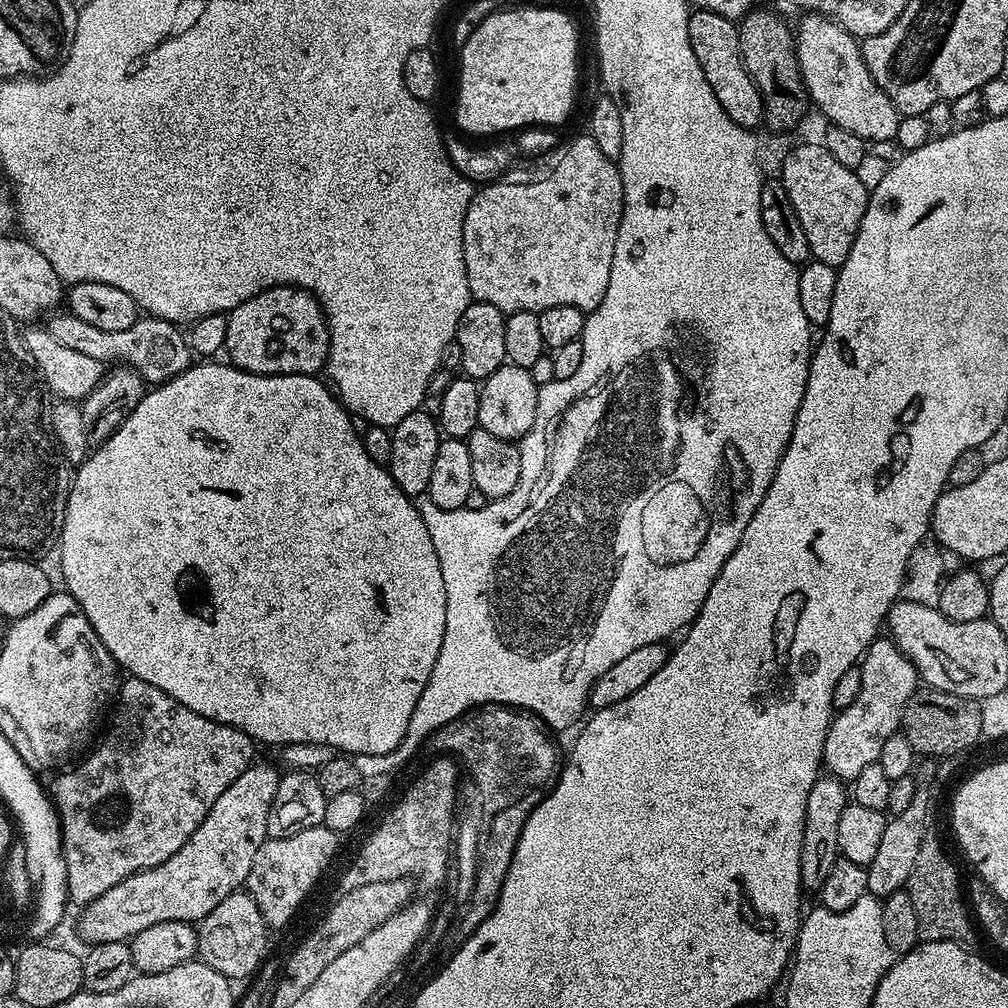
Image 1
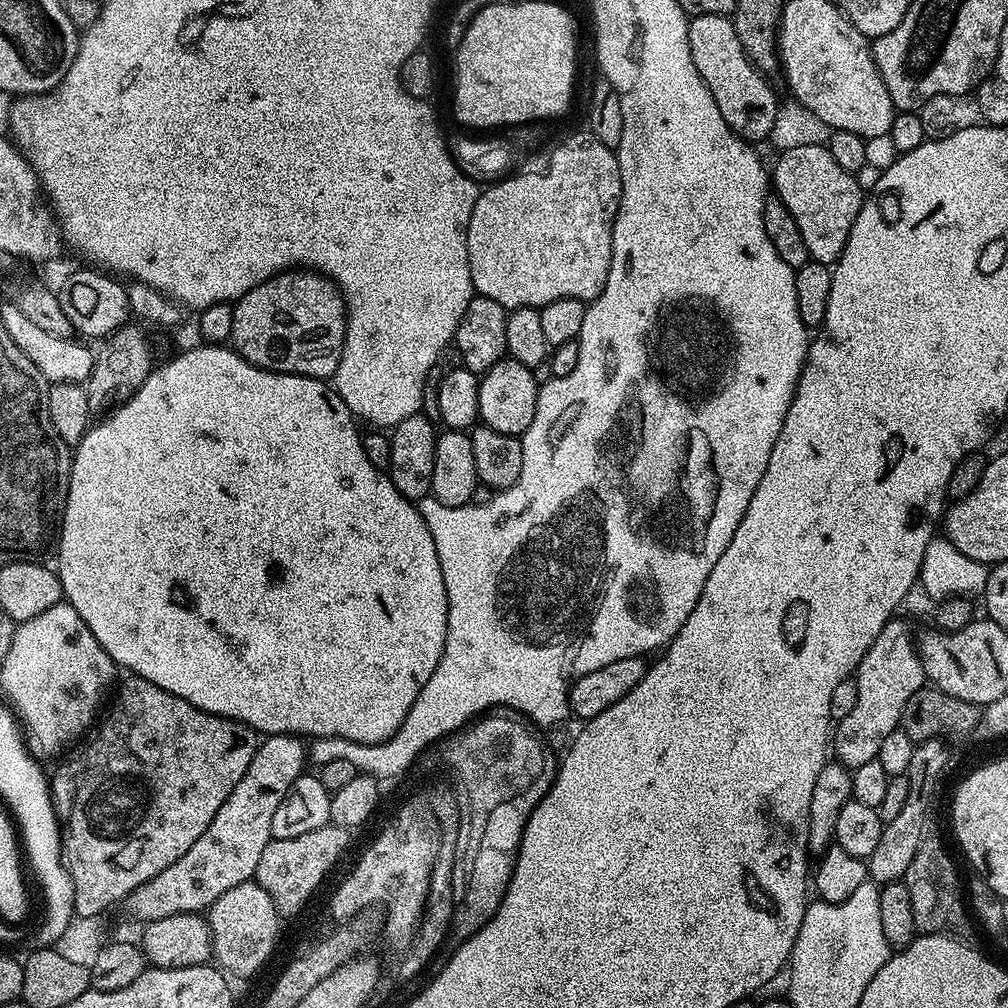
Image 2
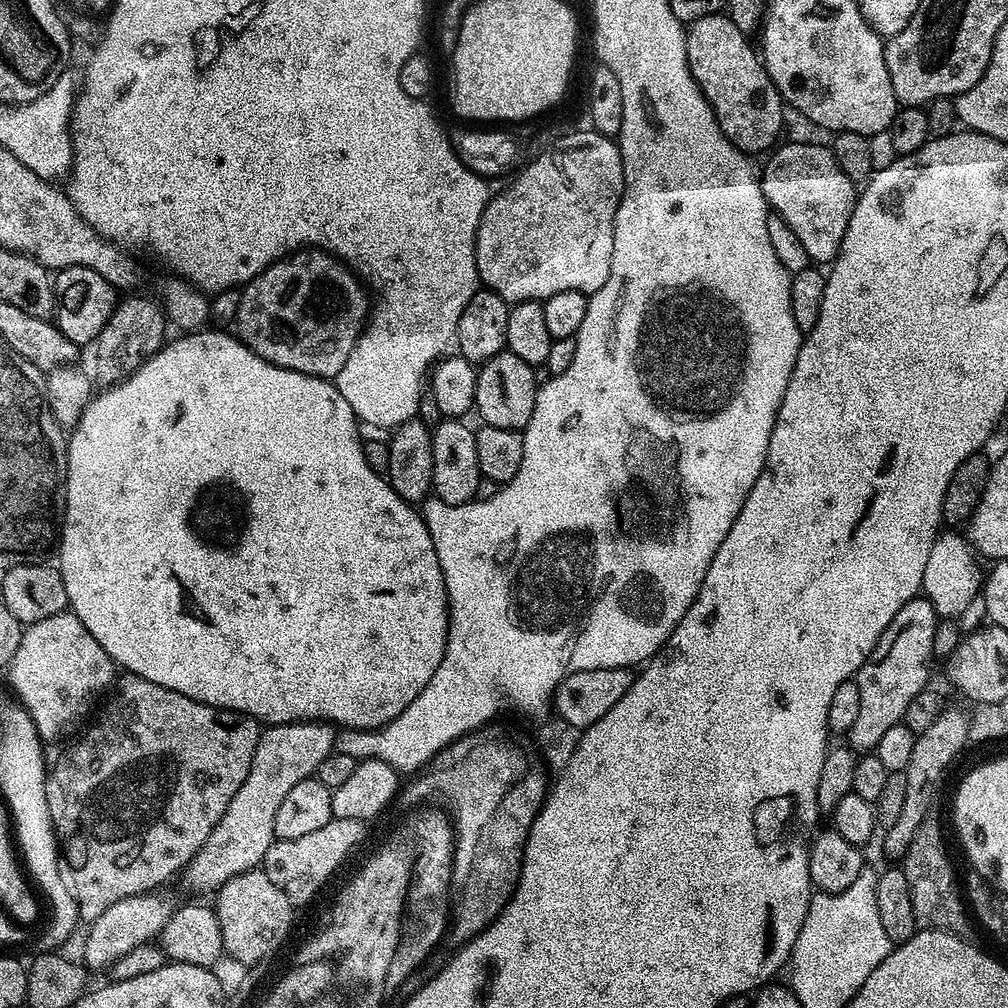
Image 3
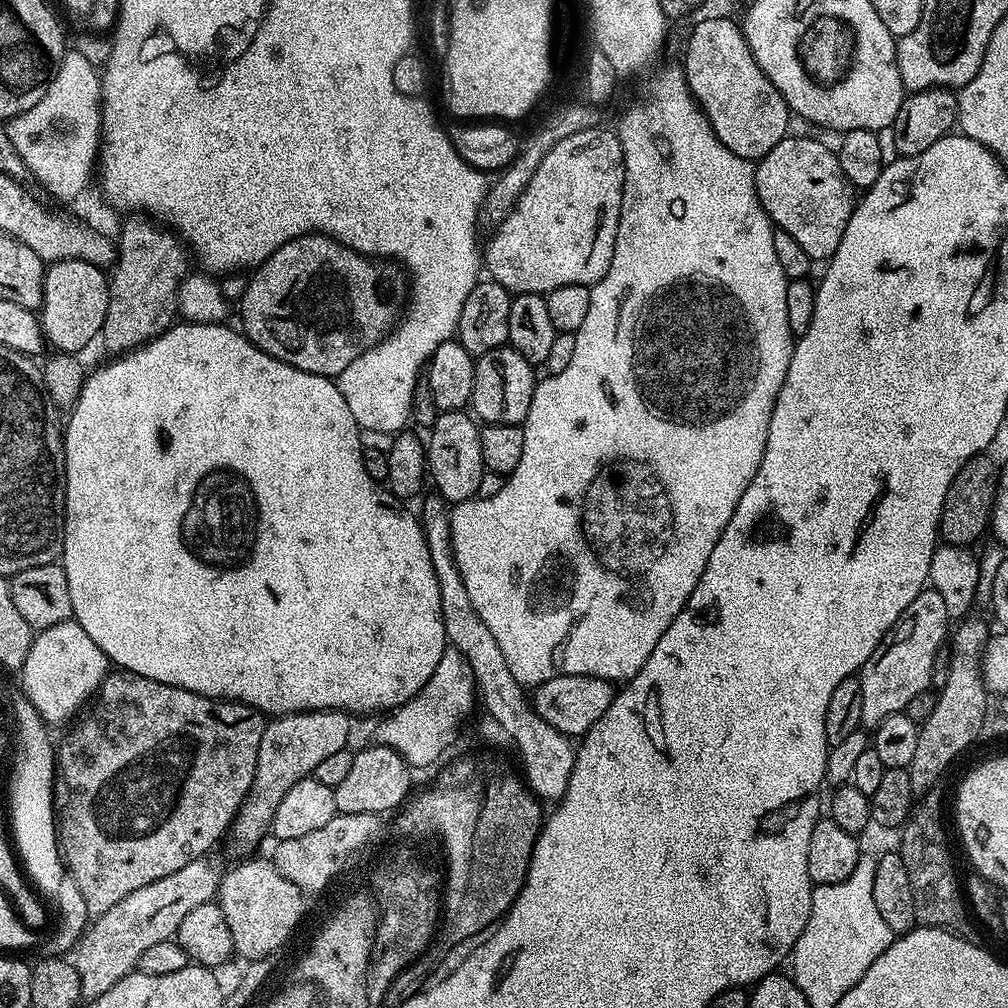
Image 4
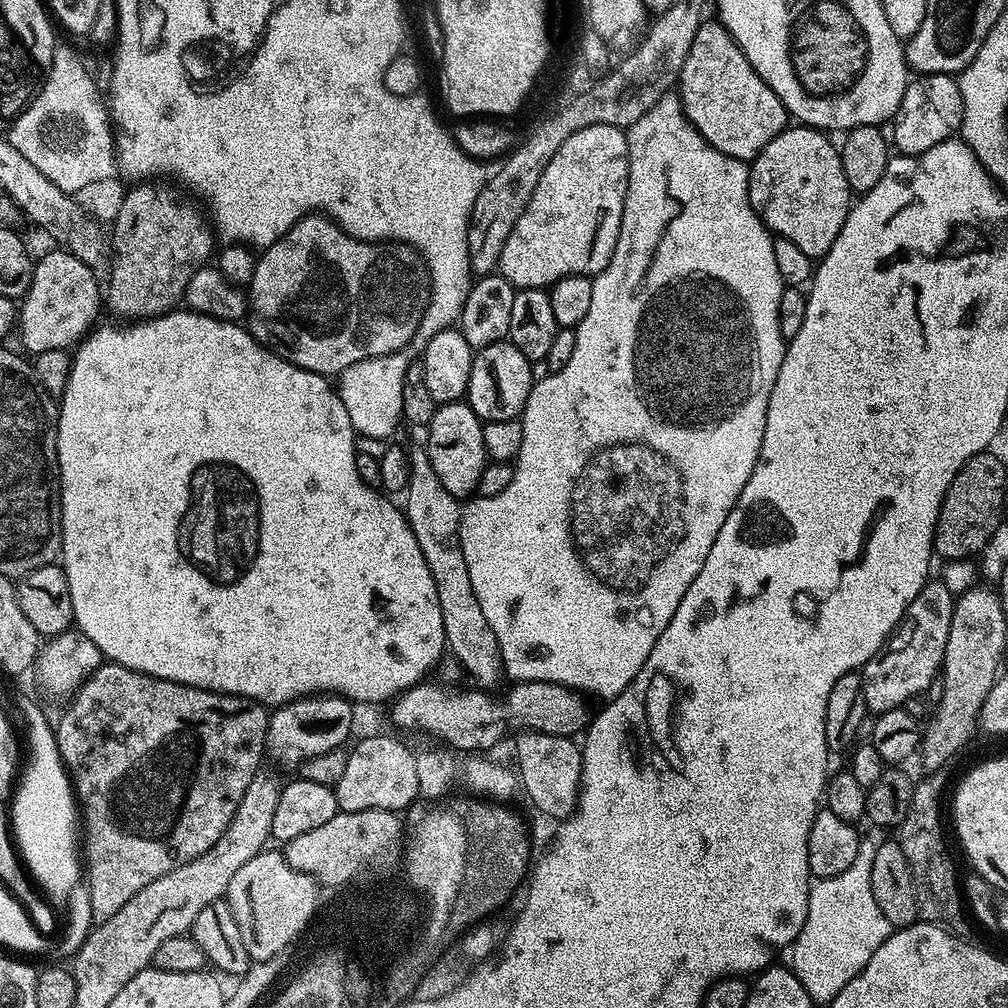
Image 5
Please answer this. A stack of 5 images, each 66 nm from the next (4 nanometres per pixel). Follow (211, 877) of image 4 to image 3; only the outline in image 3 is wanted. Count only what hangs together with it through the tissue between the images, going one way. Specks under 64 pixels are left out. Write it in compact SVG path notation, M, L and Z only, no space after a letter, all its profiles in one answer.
M157 890L122 899L89 923L88 934L84 940L84 957L82 957L89 971L95 972L95 970L111 967L113 961L122 954L126 954L127 950L149 943L160 934L176 909L176 901L162 893Z

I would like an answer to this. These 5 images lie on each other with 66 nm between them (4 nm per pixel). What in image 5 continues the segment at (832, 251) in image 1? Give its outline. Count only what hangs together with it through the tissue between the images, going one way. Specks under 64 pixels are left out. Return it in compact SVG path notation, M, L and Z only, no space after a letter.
M789 126L783 132L779 132L756 155L756 159L751 161L748 173L748 201L769 232L788 239L808 257L822 258L828 253L830 246L834 246L846 222L848 209L854 203L854 193L846 182L840 152L835 149L831 139L818 128Z

